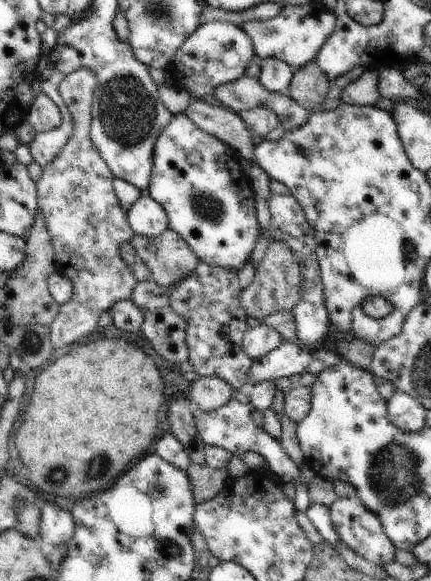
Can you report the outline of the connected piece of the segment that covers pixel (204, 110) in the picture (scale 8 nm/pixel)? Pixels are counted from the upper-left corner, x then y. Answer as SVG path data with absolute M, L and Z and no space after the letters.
M192 99L184 112L203 131L238 149L244 160L254 162L252 134L236 111L213 100Z

